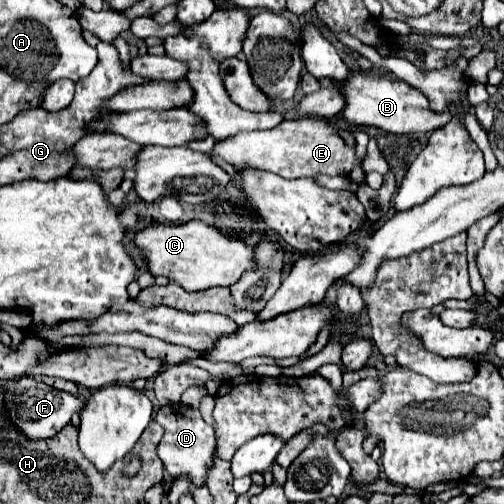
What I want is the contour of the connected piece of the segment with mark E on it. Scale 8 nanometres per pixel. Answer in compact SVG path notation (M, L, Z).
M312 118L284 120L272 130L238 132L232 138L216 142L210 156L226 160L234 168L268 170L282 178L302 178L316 174L338 176L340 172L350 172L356 164L354 146L346 146L332 126Z

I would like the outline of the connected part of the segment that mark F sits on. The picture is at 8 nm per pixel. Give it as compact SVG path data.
M24 376L20 380L4 382L6 386L6 412L10 420L24 432L28 438L50 438L60 432L66 424L70 424L72 414L82 412L86 400L82 396L74 396L64 390L56 390L36 378Z

